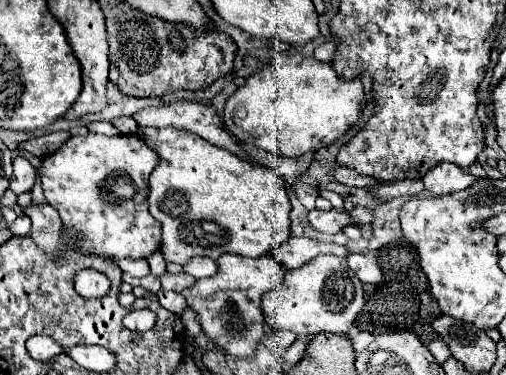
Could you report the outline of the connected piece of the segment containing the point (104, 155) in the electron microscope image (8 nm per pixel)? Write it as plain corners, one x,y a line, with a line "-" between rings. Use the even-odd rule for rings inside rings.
86,134
44,156
38,174
46,202
58,210
66,230
78,232
84,254
146,260
160,248
160,226
148,212
148,176
156,164
156,152
136,134

